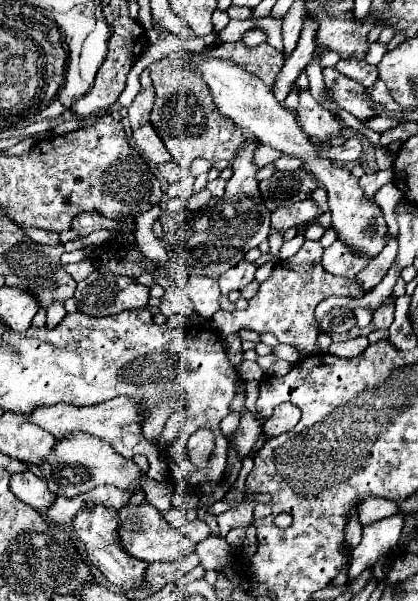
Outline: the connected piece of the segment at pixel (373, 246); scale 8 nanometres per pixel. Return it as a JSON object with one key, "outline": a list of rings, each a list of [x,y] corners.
{"outline":[[[207,59],[201,61],[197,69],[201,71],[205,83],[209,85],[213,101],[219,107],[221,115],[233,119],[237,127],[251,131],[263,145],[269,145],[281,153],[299,157],[303,161],[303,169],[307,169],[307,173],[311,173],[319,181],[319,185],[323,185],[329,193],[329,211],[333,215],[333,229],[339,233],[339,239],[345,241],[363,257],[373,259],[385,245],[387,223],[383,219],[383,211],[375,203],[365,199],[365,193],[361,191],[351,171],[323,157],[321,149],[311,141],[311,137],[303,135],[303,129],[299,127],[295,113],[281,107],[279,101],[271,95],[271,89],[265,87],[265,83],[255,75],[251,75],[249,71],[237,67],[227,59]]]}

